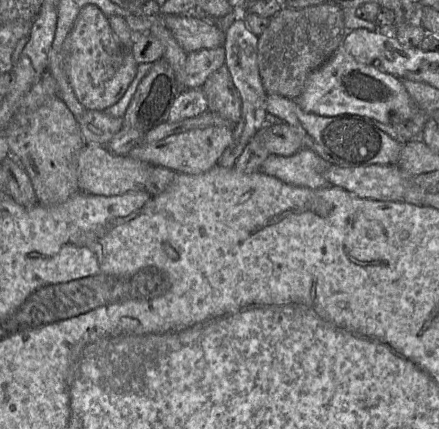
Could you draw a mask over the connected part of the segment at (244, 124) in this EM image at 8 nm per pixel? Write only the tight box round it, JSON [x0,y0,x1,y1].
[217,17,268,168]

